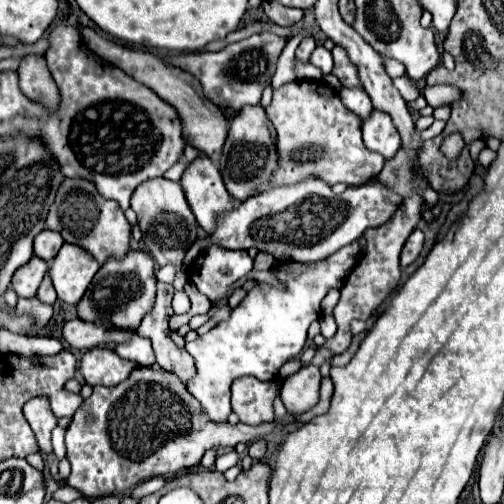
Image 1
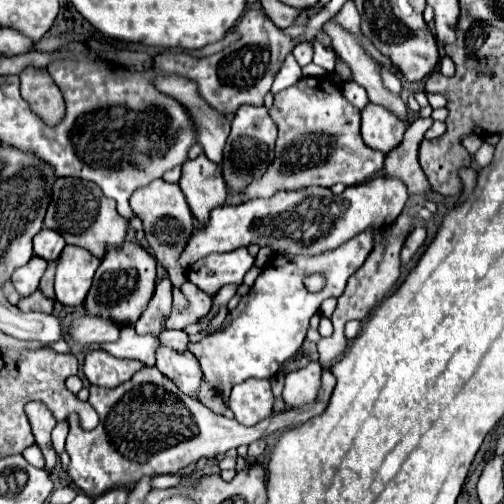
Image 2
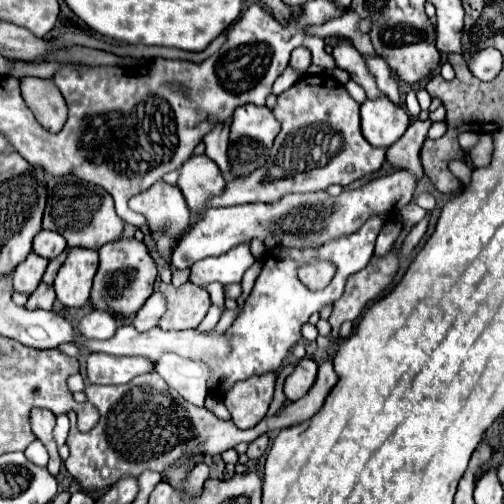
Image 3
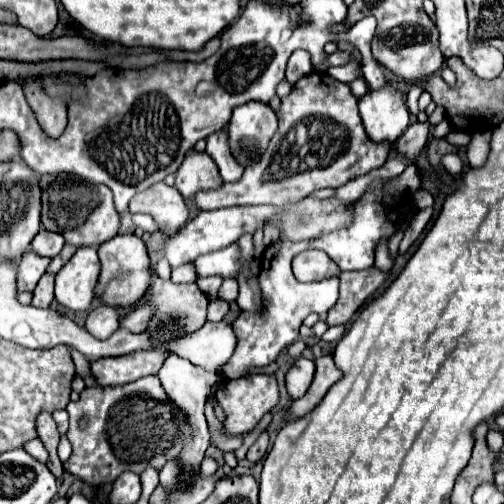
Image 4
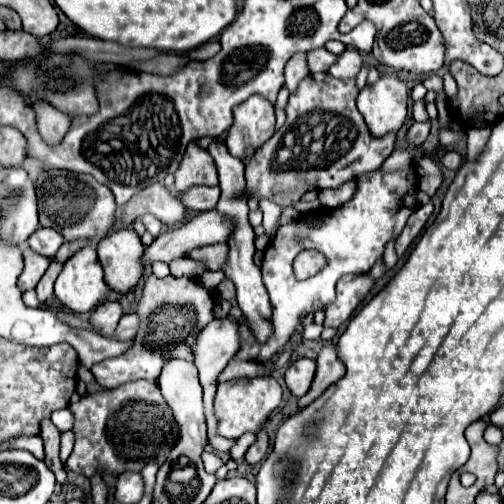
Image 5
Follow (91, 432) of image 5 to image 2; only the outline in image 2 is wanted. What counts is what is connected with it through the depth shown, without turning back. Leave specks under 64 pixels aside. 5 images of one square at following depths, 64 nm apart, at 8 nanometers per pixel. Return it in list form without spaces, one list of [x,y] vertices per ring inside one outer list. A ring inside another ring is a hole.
[[[142,368],[116,388],[90,386],[88,402],[100,416],[100,424],[94,430],[82,430],[76,414],[68,416],[70,432],[66,438],[66,452],[70,456],[68,476],[72,482],[88,496],[96,498],[108,490],[134,486],[142,476],[158,474],[178,474],[180,470],[196,464],[202,456],[218,456],[240,444],[252,444],[272,432],[300,426],[306,420],[322,414],[330,402],[336,378],[330,370],[322,372],[322,388],[312,404],[302,408],[290,408],[282,414],[272,414],[270,418],[258,422],[256,426],[242,426],[236,420],[208,412],[208,408],[184,396],[162,372],[152,368]]]

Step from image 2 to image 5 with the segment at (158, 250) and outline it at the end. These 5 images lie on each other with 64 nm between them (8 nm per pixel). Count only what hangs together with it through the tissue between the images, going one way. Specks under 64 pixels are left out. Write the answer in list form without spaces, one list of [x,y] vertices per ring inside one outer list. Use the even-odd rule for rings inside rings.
[[[152,184],[144,190],[140,190],[124,208],[124,220],[134,222],[136,216],[142,214],[154,214],[162,224],[176,226],[184,220],[186,210],[178,196],[172,196],[172,192],[164,184]]]

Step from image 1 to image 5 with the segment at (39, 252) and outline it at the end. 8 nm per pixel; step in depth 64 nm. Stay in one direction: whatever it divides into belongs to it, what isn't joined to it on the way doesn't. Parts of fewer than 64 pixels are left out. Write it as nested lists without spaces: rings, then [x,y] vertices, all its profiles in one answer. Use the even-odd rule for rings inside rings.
[[[38,228],[30,238],[28,238],[28,244],[34,252],[42,254],[42,256],[48,256],[48,258],[54,258],[54,254],[58,252],[58,248],[62,246],[64,238],[54,232],[52,228]]]

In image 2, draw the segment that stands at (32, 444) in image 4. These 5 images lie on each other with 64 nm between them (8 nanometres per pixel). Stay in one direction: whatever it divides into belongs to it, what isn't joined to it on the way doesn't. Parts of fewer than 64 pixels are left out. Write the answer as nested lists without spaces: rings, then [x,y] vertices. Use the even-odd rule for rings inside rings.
[[[36,444],[30,446],[30,448],[24,452],[24,456],[26,456],[26,460],[28,460],[32,466],[44,468],[44,456],[42,456],[42,452],[40,452],[40,448],[38,448]]]

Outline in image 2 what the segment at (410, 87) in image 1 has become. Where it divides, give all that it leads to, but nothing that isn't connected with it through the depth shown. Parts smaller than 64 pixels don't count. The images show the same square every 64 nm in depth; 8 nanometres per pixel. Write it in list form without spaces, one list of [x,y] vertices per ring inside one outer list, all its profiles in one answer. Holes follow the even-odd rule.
[[[382,70],[382,78],[384,78],[386,88],[390,88],[390,90],[392,90],[392,92],[396,92],[396,94],[400,94],[400,90],[402,90],[402,80],[400,80],[400,76],[390,74],[390,72]]]

